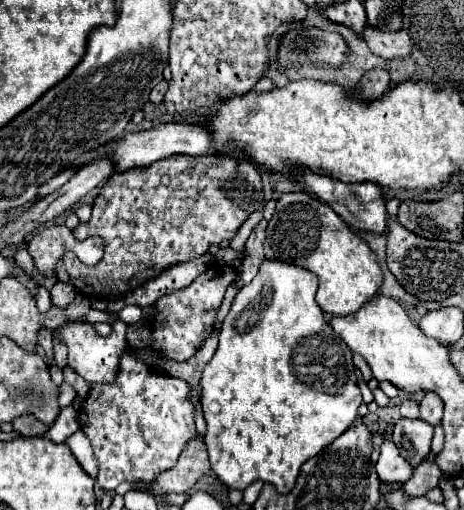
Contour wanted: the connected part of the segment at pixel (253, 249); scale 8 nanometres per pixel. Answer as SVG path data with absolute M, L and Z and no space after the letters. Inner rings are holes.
M261 219L259 225L253 229L253 233L251 233L249 239L247 239L247 245L245 245L245 259L243 259L241 271L238 271L238 289L241 289L244 284L251 283L251 279L253 279L253 277L257 275L257 271L259 271L259 265L263 263L265 227L267 227L267 221Z

